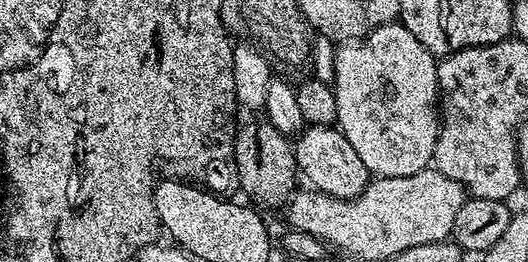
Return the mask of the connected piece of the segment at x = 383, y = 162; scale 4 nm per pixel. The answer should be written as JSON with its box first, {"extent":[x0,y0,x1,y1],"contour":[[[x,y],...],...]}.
{"extent":[332,21,441,177],"contour":[[[393,21],[374,29],[363,39],[341,42],[337,47],[340,48],[336,51],[336,64],[332,67],[333,73],[336,74],[334,90],[338,101],[336,123],[341,133],[346,137],[346,141],[350,141],[350,145],[354,145],[358,157],[362,157],[362,165],[366,165],[368,172],[376,177],[406,177],[425,170],[431,164],[434,145],[438,141],[438,133],[440,132],[441,112],[438,110],[438,88],[436,85],[437,56],[425,49],[422,41],[418,41],[418,37],[414,37],[414,33],[410,33],[410,29],[406,29],[404,24],[399,21]]]}

